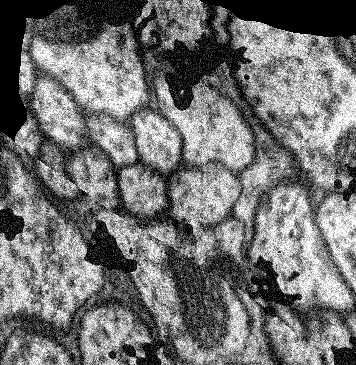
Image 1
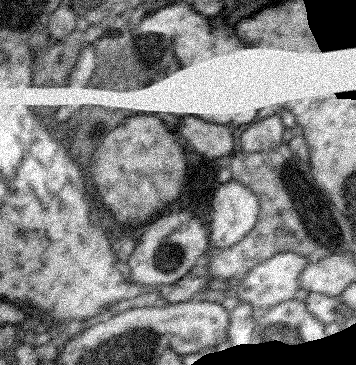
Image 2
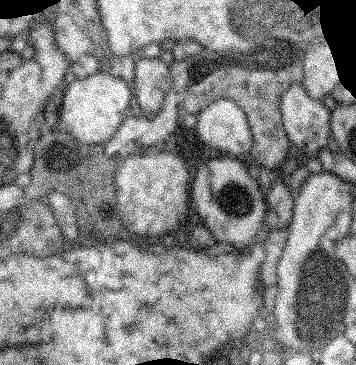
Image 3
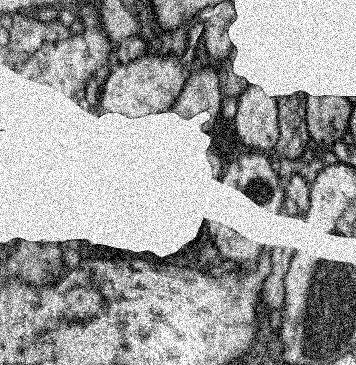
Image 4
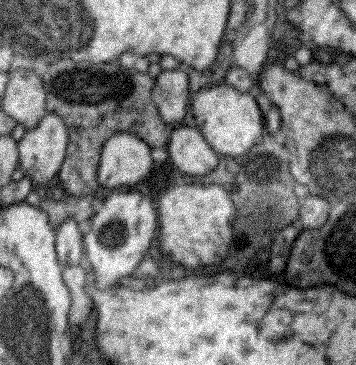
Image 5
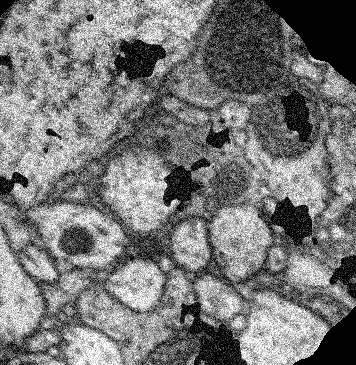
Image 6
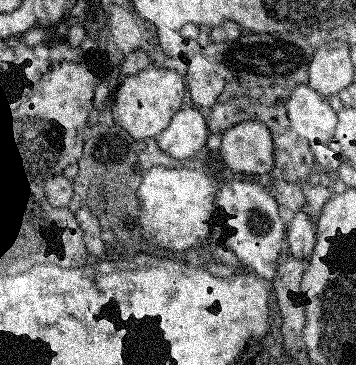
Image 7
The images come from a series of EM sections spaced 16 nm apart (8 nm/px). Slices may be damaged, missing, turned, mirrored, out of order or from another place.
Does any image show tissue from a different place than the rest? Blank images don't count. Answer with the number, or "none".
1

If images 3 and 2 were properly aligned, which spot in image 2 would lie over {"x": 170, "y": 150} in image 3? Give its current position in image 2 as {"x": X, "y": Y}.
{"x": 188, "y": 161}

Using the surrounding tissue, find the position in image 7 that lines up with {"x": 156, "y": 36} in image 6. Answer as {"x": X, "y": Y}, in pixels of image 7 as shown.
{"x": 54, "y": 302}

